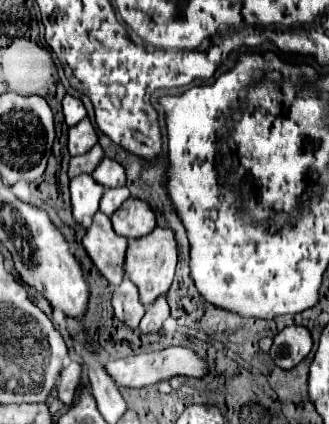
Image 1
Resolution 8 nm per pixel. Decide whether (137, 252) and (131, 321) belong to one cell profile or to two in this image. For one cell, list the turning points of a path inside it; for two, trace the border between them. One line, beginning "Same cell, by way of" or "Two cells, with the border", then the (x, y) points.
Two cells, with the border (126, 277), (129, 278), (129, 280), (137, 287), (140, 303), (146, 308)

